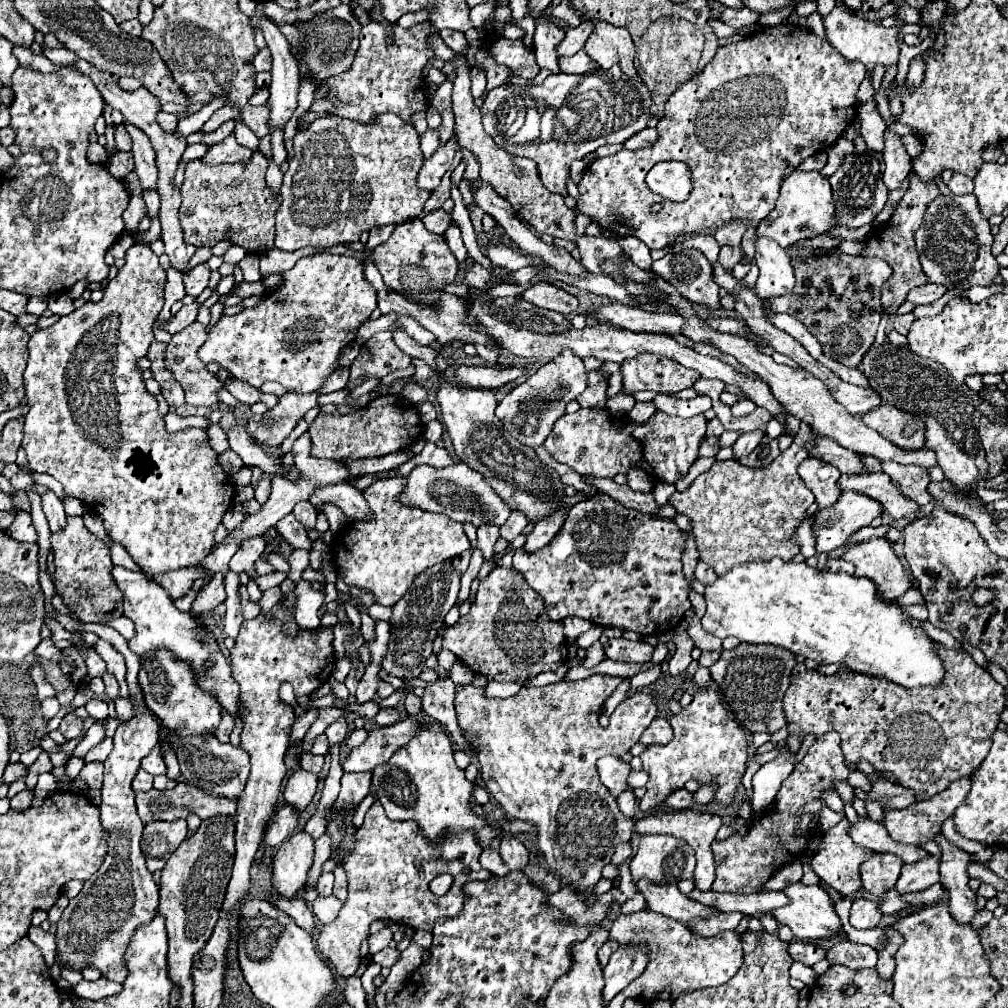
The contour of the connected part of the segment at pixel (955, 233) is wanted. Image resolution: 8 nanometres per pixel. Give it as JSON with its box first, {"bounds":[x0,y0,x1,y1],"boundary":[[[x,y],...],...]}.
{"bounds":[915,194,999,288],"boundary":[[[939,194],[939,198],[927,206],[923,224],[915,232],[915,246],[927,282],[945,284],[947,288],[957,288],[957,284],[991,286],[991,280],[999,274],[999,264],[991,254],[991,244],[993,234],[989,222],[979,212],[973,194]]]}

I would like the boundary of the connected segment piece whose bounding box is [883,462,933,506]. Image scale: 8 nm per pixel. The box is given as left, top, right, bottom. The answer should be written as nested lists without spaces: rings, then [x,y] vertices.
[[[883,462],[883,472],[891,476],[891,482],[899,488],[899,492],[917,502],[919,506],[929,504],[933,496],[927,492],[929,480],[929,470],[927,468],[915,468],[915,466],[903,466],[895,462]]]

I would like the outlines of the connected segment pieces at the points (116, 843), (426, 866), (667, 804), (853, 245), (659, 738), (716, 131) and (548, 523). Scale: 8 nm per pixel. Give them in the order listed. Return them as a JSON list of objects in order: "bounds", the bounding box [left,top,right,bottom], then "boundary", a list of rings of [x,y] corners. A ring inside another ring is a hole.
[{"bounds":[57,694,159,982],"boundary":[[[143,694],[131,696],[137,706],[137,716],[119,724],[113,736],[113,752],[105,760],[105,780],[103,780],[103,804],[101,804],[101,824],[111,836],[107,838],[107,856],[101,868],[89,878],[79,896],[75,896],[63,912],[57,924],[57,952],[61,954],[67,968],[83,970],[85,966],[95,966],[105,978],[113,982],[123,982],[127,978],[127,966],[123,954],[137,924],[151,922],[159,904],[159,888],[153,874],[145,866],[145,858],[139,848],[143,822],[139,820],[135,808],[135,792],[131,780],[135,778],[141,760],[159,742],[159,722],[149,714],[143,702]]]},{"bounds":[317,800,491,978],"boundary":[[[375,800],[369,812],[365,814],[365,824],[355,832],[355,848],[343,858],[343,868],[349,878],[349,896],[339,912],[339,916],[331,922],[325,924],[319,934],[317,934],[317,952],[327,960],[327,964],[335,970],[335,974],[349,978],[357,972],[361,958],[359,958],[359,948],[361,942],[369,936],[369,926],[375,920],[385,920],[385,922],[399,922],[403,926],[409,926],[413,930],[427,930],[431,932],[433,924],[437,918],[445,916],[457,916],[463,908],[463,884],[469,880],[487,880],[491,878],[491,872],[485,870],[479,864],[479,854],[483,848],[479,848],[479,840],[475,840],[473,832],[459,832],[455,836],[445,836],[439,840],[439,844],[431,844],[423,832],[419,832],[419,824],[407,820],[407,822],[395,822],[389,820],[381,802]],[[469,868],[469,874],[463,874],[463,870]],[[439,874],[451,874],[453,876],[453,888],[445,896],[435,896],[429,890],[429,882],[439,876]]]},{"bounds":[663,790,693,810],"boundary":[[[677,790],[673,794],[667,796],[667,800],[663,802],[663,808],[671,808],[671,810],[687,810],[693,808],[693,794],[683,790]]]},{"bounds":[838,240,865,256],"boundary":[[[844,240],[838,248],[846,254],[853,255],[853,256],[859,256],[864,246],[865,246],[865,241]]]},{"bounds":[639,718,673,744],"boundary":[[[655,718],[651,722],[651,726],[643,732],[639,742],[643,742],[643,744],[667,744],[671,740],[671,736],[673,736],[673,732],[671,732],[671,724],[667,722],[667,718]]]},{"bounds":[577,24,865,248],"boundary":[[[779,24],[779,26],[771,26],[771,28],[759,28],[755,34],[747,36],[745,40],[741,42],[735,42],[735,44],[729,44],[729,46],[723,46],[717,50],[715,58],[705,66],[705,70],[697,76],[693,76],[689,82],[685,82],[683,86],[679,86],[671,98],[667,100],[665,104],[665,118],[657,124],[657,130],[659,130],[659,138],[657,142],[651,146],[651,148],[641,148],[641,150],[621,150],[613,156],[607,156],[607,158],[597,158],[583,174],[583,180],[579,182],[579,192],[581,192],[581,200],[577,202],[577,210],[591,216],[595,222],[599,222],[605,230],[609,232],[615,232],[617,236],[635,236],[639,240],[643,240],[649,248],[665,248],[667,244],[671,244],[677,236],[687,236],[687,234],[701,234],[701,230],[707,230],[707,228],[719,228],[731,220],[743,220],[751,226],[757,226],[773,208],[777,196],[779,196],[779,184],[783,182],[783,176],[787,176],[787,172],[791,172],[791,168],[797,168],[805,158],[817,154],[817,152],[823,152],[823,150],[829,150],[839,138],[841,134],[847,130],[849,126],[849,120],[853,122],[855,120],[855,114],[857,114],[857,90],[859,90],[859,84],[863,82],[863,76],[865,76],[865,66],[859,64],[857,60],[847,60],[843,58],[825,38],[819,38],[813,34],[813,30],[809,30],[807,26],[799,26],[799,24]],[[665,160],[679,160],[683,164],[689,166],[691,170],[691,182],[693,182],[693,190],[689,194],[687,200],[683,202],[671,202],[671,200],[665,200],[661,198],[659,194],[653,194],[649,190],[649,186],[645,184],[645,176],[647,172],[659,164],[659,162],[665,162]],[[659,202],[663,206],[663,210],[659,212],[651,212],[651,206]]]},{"bounds":[523,512,567,552],"boundary":[[[553,512],[547,520],[539,520],[535,524],[533,532],[527,536],[527,542],[525,542],[523,548],[527,552],[537,552],[543,546],[547,546],[553,540],[553,536],[561,530],[565,518],[567,518],[567,512]]]}]

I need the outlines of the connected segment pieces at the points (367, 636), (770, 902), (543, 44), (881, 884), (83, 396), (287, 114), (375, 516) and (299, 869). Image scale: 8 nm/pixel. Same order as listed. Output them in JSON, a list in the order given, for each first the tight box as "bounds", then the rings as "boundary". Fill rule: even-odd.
[{"bounds":[355,606,375,641],"boundary":[[[355,606],[356,609],[359,611],[360,617],[361,617],[361,634],[365,641],[370,641],[374,639],[374,628],[375,628],[375,622],[374,620],[369,616],[367,609],[364,606]]]},{"bounds":[687,890,787,916],"boundary":[[[693,890],[687,896],[693,900],[707,904],[709,908],[719,908],[719,912],[743,912],[749,916],[757,916],[763,912],[773,912],[787,904],[787,896],[779,892],[755,892],[755,894],[717,894],[713,890],[699,892]]]},{"bounds":[533,16,565,74],"boundary":[[[541,16],[537,20],[537,28],[535,28],[535,36],[533,36],[533,48],[535,48],[535,56],[537,56],[537,64],[541,68],[549,68],[553,74],[559,74],[559,66],[557,66],[557,46],[559,40],[563,40],[565,32],[555,26],[553,22],[549,22],[545,16]]]},{"bounds":[861,854,903,896],"boundary":[[[875,854],[861,868],[861,884],[873,896],[881,896],[891,890],[899,878],[903,862],[893,854]]]},{"bounds":[23,244,233,578],"boundary":[[[147,244],[131,246],[125,256],[125,266],[103,288],[105,294],[103,294],[101,302],[85,302],[81,308],[59,318],[59,322],[55,322],[53,326],[49,326],[45,330],[37,330],[29,338],[29,362],[27,362],[27,370],[25,370],[25,392],[27,392],[27,400],[29,400],[29,412],[25,414],[23,448],[27,452],[29,468],[33,472],[51,474],[55,480],[59,480],[63,484],[63,490],[67,496],[75,496],[75,498],[81,498],[83,502],[89,502],[89,506],[97,514],[101,514],[107,534],[115,542],[125,546],[129,556],[151,578],[161,572],[171,572],[171,570],[187,568],[187,566],[201,562],[207,556],[207,552],[211,552],[211,548],[215,544],[213,532],[233,502],[233,480],[217,464],[217,452],[209,446],[207,430],[205,428],[185,428],[179,432],[167,432],[163,416],[157,410],[157,400],[145,390],[141,372],[135,366],[137,360],[147,354],[147,348],[153,342],[153,322],[163,308],[163,286],[165,286],[165,270],[159,266],[159,258],[151,252],[151,248]]]},{"bounds":[251,4,299,128],"boundary":[[[257,4],[257,16],[251,18],[251,24],[253,28],[259,28],[263,34],[265,34],[265,40],[267,40],[267,48],[271,50],[271,56],[273,56],[273,68],[271,68],[271,74],[273,74],[273,80],[269,84],[269,110],[271,110],[271,118],[269,118],[269,126],[275,126],[275,128],[283,128],[287,124],[287,120],[291,118],[291,114],[295,112],[297,108],[297,90],[299,90],[299,68],[297,68],[297,60],[293,58],[293,54],[289,52],[289,44],[285,40],[285,36],[279,32],[279,26],[275,22],[271,22],[269,18],[265,18],[263,14],[263,4]]]},{"bounds":[333,476,469,606],"boundary":[[[395,476],[395,478],[377,480],[369,488],[365,488],[363,496],[371,508],[371,518],[353,520],[347,532],[341,528],[333,538],[333,562],[343,582],[347,586],[355,586],[371,592],[375,596],[375,604],[381,606],[393,606],[401,596],[405,596],[409,584],[413,584],[413,576],[417,576],[419,572],[427,570],[437,562],[451,560],[457,552],[469,550],[469,540],[461,524],[453,522],[443,514],[433,514],[421,508],[411,508],[409,504],[399,504],[399,492],[403,492],[403,484],[407,484],[405,476]]]},{"bounds":[273,832,313,898],"boundary":[[[295,832],[281,844],[273,858],[273,888],[279,896],[293,898],[307,880],[313,864],[313,838],[307,832]]]}]

